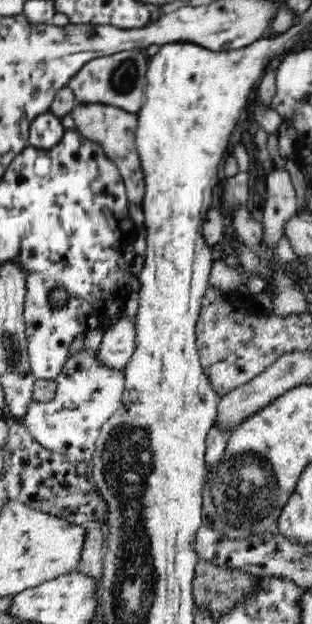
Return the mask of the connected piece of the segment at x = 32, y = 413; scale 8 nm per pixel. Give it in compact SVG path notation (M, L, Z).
M83 348L69 356L60 374L54 397L47 402L31 402L22 422L44 449L64 455L70 466L76 467L81 463L90 466L102 425L120 407L125 373L104 365L97 350Z

